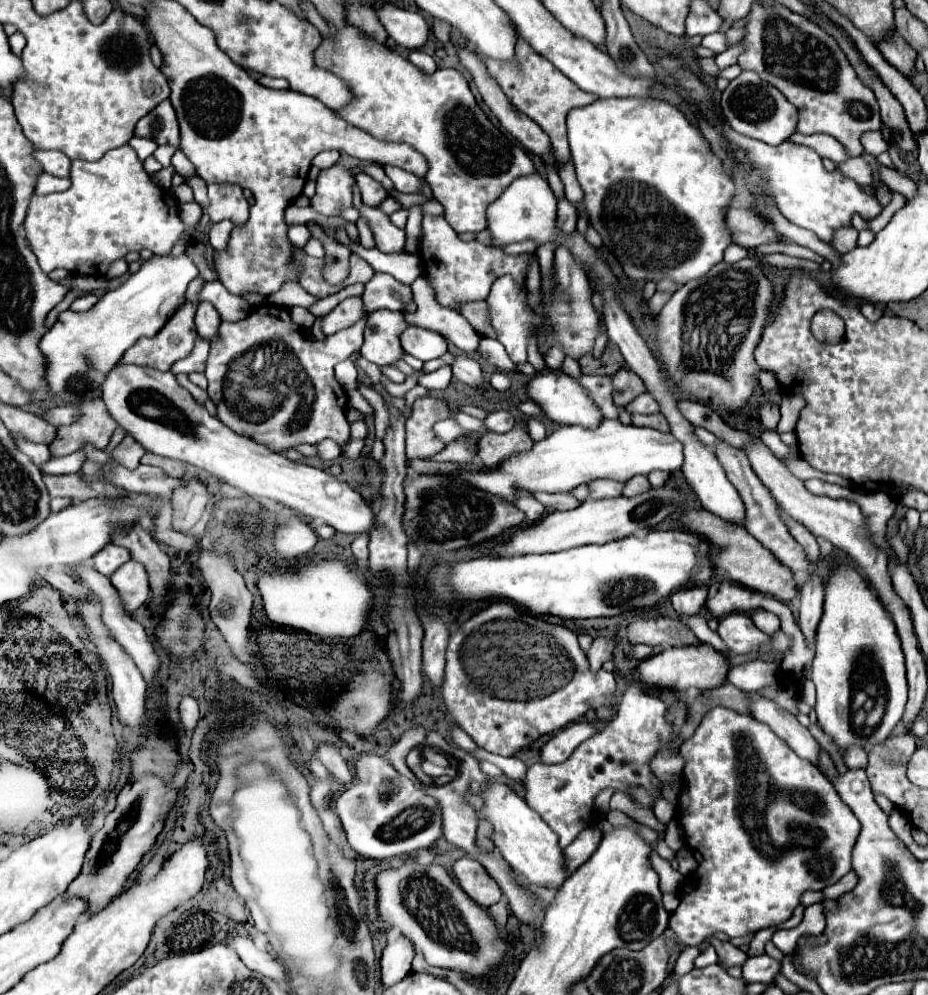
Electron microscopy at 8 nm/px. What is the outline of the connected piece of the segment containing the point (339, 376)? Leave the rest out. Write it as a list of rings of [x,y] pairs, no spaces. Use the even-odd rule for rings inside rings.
[[[344,360],[340,364],[336,364],[336,380],[346,388],[346,390],[354,390],[358,388],[358,370],[354,366],[352,360]]]

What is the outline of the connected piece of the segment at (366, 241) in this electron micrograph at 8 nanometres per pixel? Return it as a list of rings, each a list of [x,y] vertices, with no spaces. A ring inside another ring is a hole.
[[[358,220],[358,230],[360,230],[360,244],[364,246],[364,248],[372,248],[374,246],[374,236],[372,236],[372,230],[370,230],[370,226],[366,224],[366,220]]]

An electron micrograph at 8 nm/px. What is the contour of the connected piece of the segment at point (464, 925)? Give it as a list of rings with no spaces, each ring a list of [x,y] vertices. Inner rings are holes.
[[[408,860],[406,864],[402,864],[398,868],[390,868],[390,870],[380,872],[378,878],[376,878],[376,886],[378,886],[380,920],[386,922],[388,928],[396,926],[404,936],[408,936],[414,942],[416,952],[422,952],[424,958],[428,960],[428,964],[458,970],[458,972],[466,972],[466,974],[472,974],[472,976],[484,976],[492,968],[496,968],[496,964],[502,960],[502,956],[506,952],[506,944],[498,936],[498,930],[496,930],[494,922],[450,878],[450,874],[444,870],[444,866],[438,866],[438,864],[426,866],[426,864]]]

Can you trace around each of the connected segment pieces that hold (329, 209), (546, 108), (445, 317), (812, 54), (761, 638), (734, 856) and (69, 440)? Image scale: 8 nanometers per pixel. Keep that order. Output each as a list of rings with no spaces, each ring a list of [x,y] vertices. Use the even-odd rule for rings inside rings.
[[[332,166],[320,172],[316,180],[316,194],[312,208],[322,216],[340,216],[342,210],[352,208],[352,184],[354,176],[348,168]]]
[[[518,40],[516,58],[512,62],[496,62],[496,60],[490,60],[490,58],[482,58],[482,60],[488,68],[488,74],[492,78],[496,78],[496,82],[500,84],[504,94],[510,98],[510,102],[520,112],[530,116],[550,136],[554,156],[560,158],[558,164],[562,164],[562,166],[558,166],[558,168],[562,168],[562,170],[558,170],[558,174],[560,174],[560,180],[564,184],[564,194],[572,204],[582,202],[584,192],[582,192],[582,188],[576,180],[574,164],[572,164],[570,148],[568,148],[568,140],[566,140],[566,116],[572,108],[582,108],[582,106],[592,104],[596,100],[596,96],[586,94],[584,90],[580,90],[570,78],[566,78],[558,68],[554,68],[552,62],[544,60],[544,56],[538,56],[526,40]]]
[[[426,274],[418,276],[418,280],[410,288],[416,298],[418,310],[416,314],[406,314],[408,322],[414,322],[422,328],[430,328],[442,334],[464,354],[476,352],[480,336],[460,312],[446,310],[440,306],[440,302],[436,302],[436,296],[432,294],[432,282],[428,282]]]
[[[756,4],[746,16],[746,32],[742,38],[742,46],[744,46],[744,52],[738,58],[740,68],[756,72],[764,82],[776,86],[798,108],[800,118],[798,118],[796,132],[830,134],[848,150],[848,156],[862,154],[860,136],[866,130],[878,130],[882,126],[880,108],[878,108],[876,96],[868,86],[864,86],[864,82],[858,80],[856,70],[848,62],[840,46],[836,46],[834,38],[828,38],[828,34],[824,34],[820,26],[816,26],[814,22],[808,22],[806,18],[800,18],[800,14],[792,14],[792,10],[784,10],[784,6],[780,4],[774,4],[770,8]]]
[[[744,612],[724,616],[718,628],[720,628],[720,638],[726,642],[726,646],[734,654],[750,654],[758,650],[758,646],[770,640],[770,636],[756,630],[754,622]]]
[[[714,708],[704,716],[704,720],[696,728],[694,736],[682,744],[680,752],[686,760],[686,766],[684,766],[682,788],[680,788],[680,796],[678,796],[676,820],[684,832],[686,846],[702,856],[698,870],[688,876],[685,883],[682,884],[680,906],[676,908],[676,912],[672,912],[670,922],[668,922],[668,926],[674,930],[674,934],[678,936],[678,940],[684,946],[700,946],[708,936],[712,936],[716,932],[724,932],[730,938],[736,938],[736,936],[746,936],[746,934],[760,930],[760,928],[768,928],[768,926],[776,926],[780,922],[786,922],[792,916],[794,908],[800,904],[802,892],[824,890],[826,886],[836,884],[844,874],[848,874],[852,870],[852,866],[850,866],[852,856],[850,854],[852,854],[852,848],[854,848],[858,832],[860,832],[858,818],[852,814],[852,810],[848,810],[848,806],[844,806],[844,802],[838,796],[838,792],[834,790],[832,782],[812,762],[796,756],[796,752],[790,750],[790,746],[782,738],[778,738],[770,730],[770,726],[764,726],[762,722],[756,722],[756,718],[746,716],[746,714],[738,714],[738,712],[728,710],[728,708]]]
[[[94,398],[92,402],[84,402],[84,406],[80,406],[80,418],[76,422],[58,428],[58,436],[50,444],[50,452],[52,456],[66,456],[76,452],[86,442],[106,448],[114,430],[116,422],[112,422],[104,402]]]

